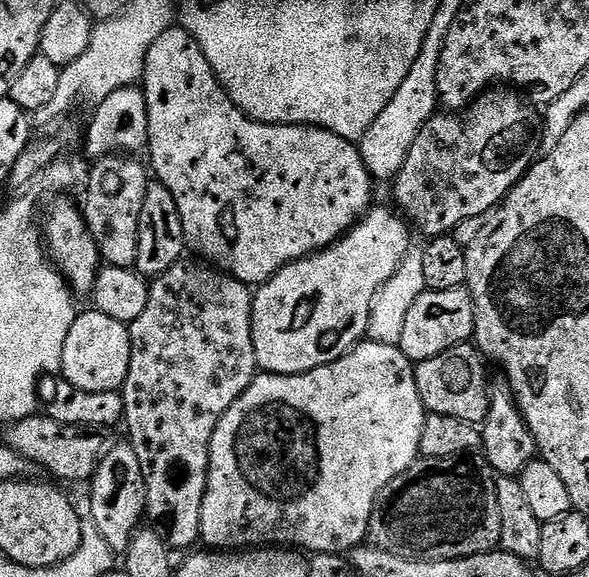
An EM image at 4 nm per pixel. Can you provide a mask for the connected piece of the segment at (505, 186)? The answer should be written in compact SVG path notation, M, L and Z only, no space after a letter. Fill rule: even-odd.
M489 89L463 112L462 117L437 113L418 133L414 145L410 145L410 153L402 169L394 180L396 203L415 230L417 227L418 230L425 231L428 237L447 236L455 227L460 227L479 215L487 216L499 207L508 192L528 174L529 167L541 154L542 139L538 134L537 124L535 127L528 116L527 105L511 93L516 94L508 89Z

